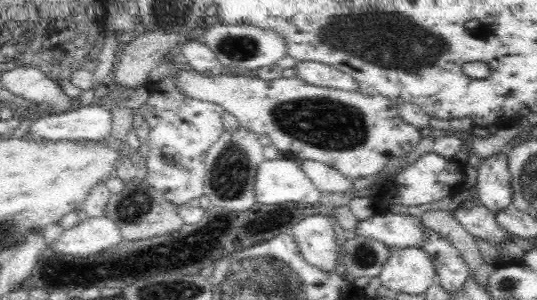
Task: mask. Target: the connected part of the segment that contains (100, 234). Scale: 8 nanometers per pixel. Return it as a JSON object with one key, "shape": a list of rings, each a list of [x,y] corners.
{"shape":[[[107,216],[87,217],[77,226],[64,229],[61,237],[50,247],[55,252],[75,255],[99,253],[121,241],[121,231]]]}

